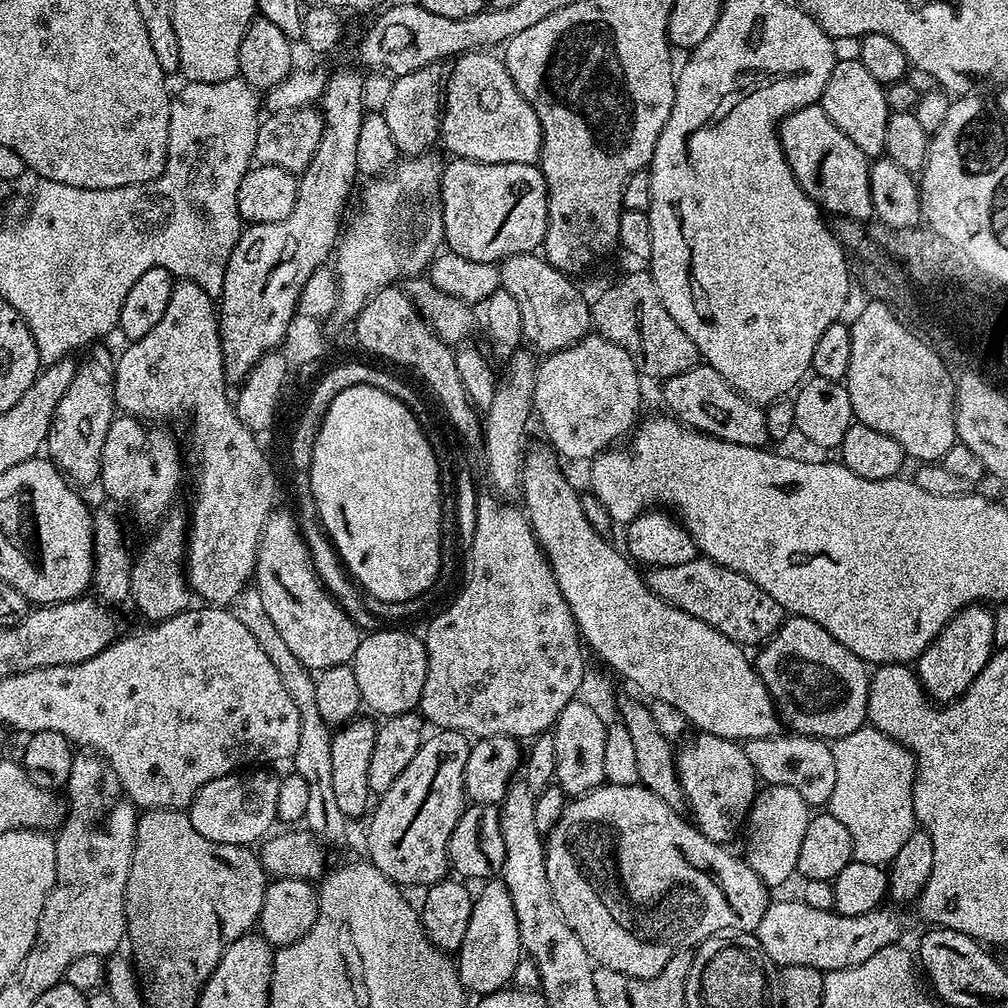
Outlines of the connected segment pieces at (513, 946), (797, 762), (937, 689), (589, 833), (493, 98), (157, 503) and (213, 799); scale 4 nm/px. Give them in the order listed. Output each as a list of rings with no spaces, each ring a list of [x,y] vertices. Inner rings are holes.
[[[488,882],[475,897],[470,914],[470,926],[466,926],[466,938],[458,953],[460,983],[477,997],[489,996],[500,988],[512,984],[514,966],[518,966],[522,949],[518,934],[518,918],[514,914],[514,902],[502,882]],[[496,883],[496,884],[492,884]],[[460,959],[460,960],[459,960]]]
[[[777,734],[770,738],[758,738],[743,745],[750,766],[754,766],[757,777],[765,785],[777,784],[798,790],[810,806],[827,805],[834,794],[834,754],[832,744],[827,740],[817,740],[815,736],[799,734]]]
[[[983,603],[968,604],[961,612],[956,612],[954,618],[950,618],[950,622],[946,622],[943,630],[932,639],[930,646],[926,646],[924,653],[914,662],[914,671],[933,701],[959,700],[974,678],[982,674],[996,647],[993,609]]]
[[[637,782],[634,784],[603,783],[599,788],[590,790],[584,796],[569,799],[565,803],[558,822],[549,830],[544,840],[544,865],[546,866],[546,882],[550,882],[550,894],[554,894],[554,902],[562,914],[564,921],[578,934],[582,946],[588,956],[601,968],[618,970],[618,974],[633,976],[639,980],[654,978],[674,958],[678,950],[699,945],[700,941],[717,934],[734,932],[755,933],[758,922],[762,922],[762,914],[766,914],[770,903],[770,888],[760,880],[758,874],[751,869],[744,858],[737,857],[723,844],[716,844],[701,834],[695,823],[683,820],[676,813],[677,809],[668,804],[658,794]]]
[[[477,50],[475,52],[465,52],[464,55],[455,57],[454,63],[456,64],[452,68],[452,73],[448,76],[448,88],[446,84],[446,91],[443,93],[442,96],[442,115],[440,117],[440,135],[439,139],[442,141],[444,140],[444,144],[446,147],[449,148],[450,151],[452,151],[451,155],[453,157],[459,158],[461,160],[477,160],[479,164],[536,164],[537,161],[539,161],[540,158],[540,151],[542,150],[542,126],[538,122],[538,114],[534,111],[534,109],[530,106],[530,102],[526,102],[526,98],[522,98],[522,94],[518,89],[514,86],[514,82],[510,78],[510,74],[506,70],[506,66],[504,65],[503,59],[499,55],[493,54],[491,51],[488,50]]]
[[[120,414],[110,422],[106,446],[102,446],[99,487],[104,487],[114,503],[129,508],[133,518],[148,529],[168,515],[180,484],[180,448],[164,428],[167,427],[149,426],[134,416]]]
[[[244,770],[206,782],[186,809],[194,830],[202,838],[210,838],[210,842],[252,846],[263,841],[273,831],[272,823],[275,825],[278,820],[276,811],[282,783],[279,775],[271,776],[268,772],[271,771]]]

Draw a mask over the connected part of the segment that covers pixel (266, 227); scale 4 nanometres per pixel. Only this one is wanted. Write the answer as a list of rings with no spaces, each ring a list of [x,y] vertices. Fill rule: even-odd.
[[[340,68],[336,73],[329,75],[324,81],[324,95],[318,101],[319,111],[324,118],[324,129],[322,130],[322,138],[318,144],[318,150],[314,152],[314,158],[310,158],[308,167],[299,173],[298,183],[296,185],[296,205],[294,210],[290,210],[290,214],[286,218],[282,218],[278,222],[266,222],[265,224],[248,224],[241,231],[238,242],[232,248],[229,261],[226,262],[225,281],[222,282],[222,292],[218,299],[218,319],[220,321],[220,345],[222,346],[222,358],[224,359],[224,379],[229,385],[239,386],[244,383],[245,378],[252,373],[256,363],[262,359],[267,352],[275,352],[285,343],[288,327],[291,324],[292,317],[297,315],[297,304],[300,298],[300,292],[306,286],[307,280],[316,272],[317,268],[325,267],[324,259],[333,255],[334,249],[342,235],[342,220],[344,206],[348,195],[352,192],[352,183],[358,180],[356,167],[358,166],[358,133],[362,131],[362,118],[365,114],[365,106],[362,102],[362,82],[364,76],[356,73],[352,68]]]

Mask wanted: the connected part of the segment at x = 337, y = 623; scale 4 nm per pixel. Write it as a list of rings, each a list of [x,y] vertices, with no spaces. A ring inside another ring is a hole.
[[[277,507],[266,518],[256,555],[254,586],[262,594],[262,603],[266,614],[270,614],[270,622],[274,622],[274,630],[282,634],[282,642],[286,642],[304,668],[323,670],[352,663],[362,643],[361,629],[324,589],[312,565],[297,517],[284,508]]]

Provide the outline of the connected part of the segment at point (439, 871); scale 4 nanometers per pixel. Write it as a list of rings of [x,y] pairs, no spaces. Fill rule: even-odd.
[[[436,730],[431,733],[433,736],[423,741],[418,750],[418,754],[414,754],[414,758],[410,758],[410,766],[406,766],[406,770],[402,770],[402,774],[398,774],[398,778],[394,782],[394,786],[390,786],[390,790],[386,790],[379,797],[380,800],[375,801],[374,807],[371,809],[370,817],[372,821],[368,824],[368,853],[367,859],[373,866],[380,871],[381,876],[388,880],[392,880],[395,884],[407,886],[407,884],[421,884],[427,886],[429,884],[437,884],[438,881],[445,879],[449,875],[450,865],[448,863],[448,843],[450,842],[450,834],[454,834],[454,826],[458,826],[458,818],[464,812],[466,807],[466,797],[464,795],[464,771],[466,770],[466,758],[470,747],[469,737],[462,732],[449,732],[447,730]]]

